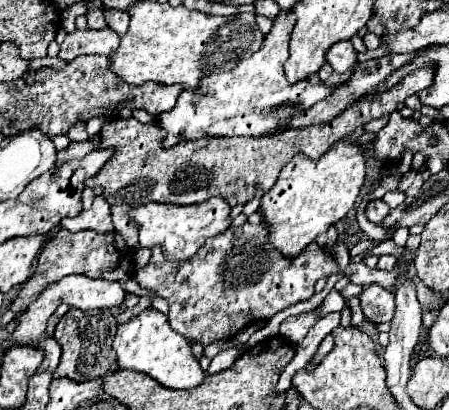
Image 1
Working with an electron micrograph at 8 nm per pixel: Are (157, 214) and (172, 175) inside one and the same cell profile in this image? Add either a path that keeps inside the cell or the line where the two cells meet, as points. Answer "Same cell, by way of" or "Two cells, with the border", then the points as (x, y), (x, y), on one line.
Two cells, with the border (128, 215), (130, 209), (141, 207), (151, 202), (190, 206), (205, 203), (213, 198), (224, 198), (231, 208)

